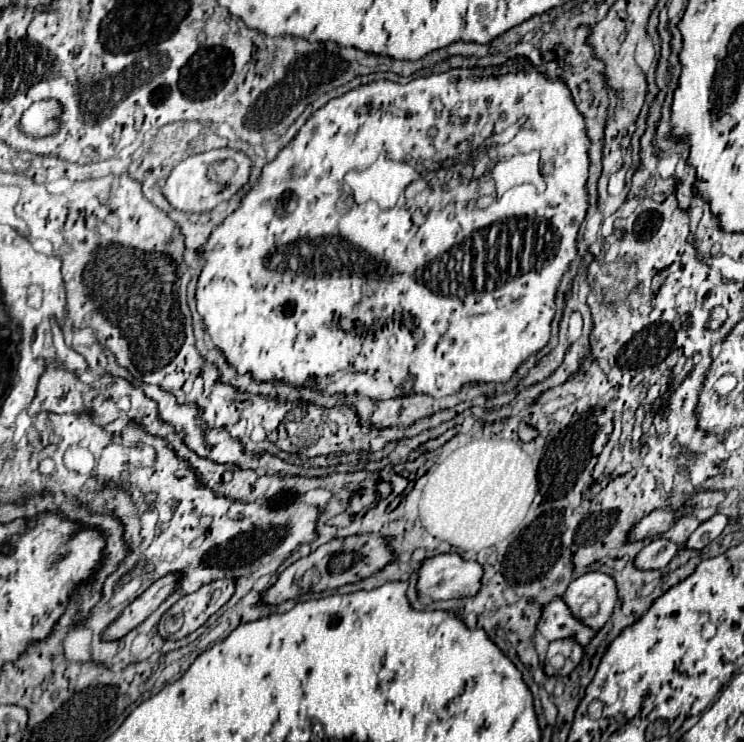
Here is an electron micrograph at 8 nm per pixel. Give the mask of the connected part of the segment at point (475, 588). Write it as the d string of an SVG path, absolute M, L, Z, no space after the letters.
M442 553L426 559L418 575L420 597L440 601L474 597L482 587L484 569L478 561L466 561L458 553Z

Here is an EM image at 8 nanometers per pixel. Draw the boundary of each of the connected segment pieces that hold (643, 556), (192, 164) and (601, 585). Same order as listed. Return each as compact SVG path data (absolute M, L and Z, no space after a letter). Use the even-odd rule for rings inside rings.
M660 537L660 539L652 541L648 547L642 549L638 553L638 557L634 559L634 563L640 569L662 569L662 567L666 567L670 563L676 549L678 549L676 543Z
M212 149L184 159L168 177L164 185L164 195L174 209L190 213L212 211L218 203L230 201L248 183L250 173L252 173L252 161L242 151Z
M590 571L576 581L564 593L564 599L554 599L544 611L572 611L572 615L586 627L598 631L610 619L616 605L616 583L610 575L600 571ZM594 603L594 609L584 609L584 605Z

